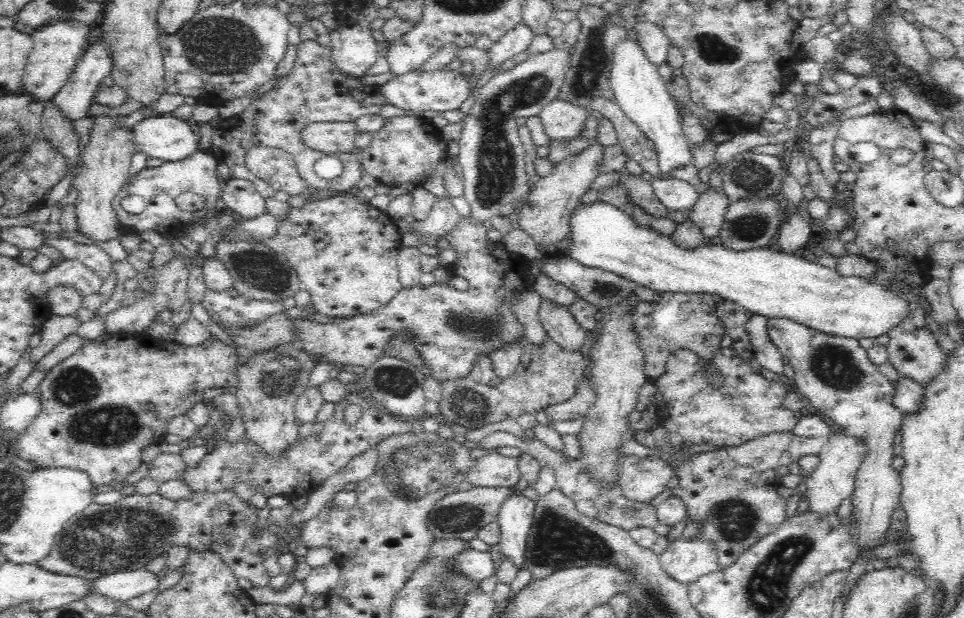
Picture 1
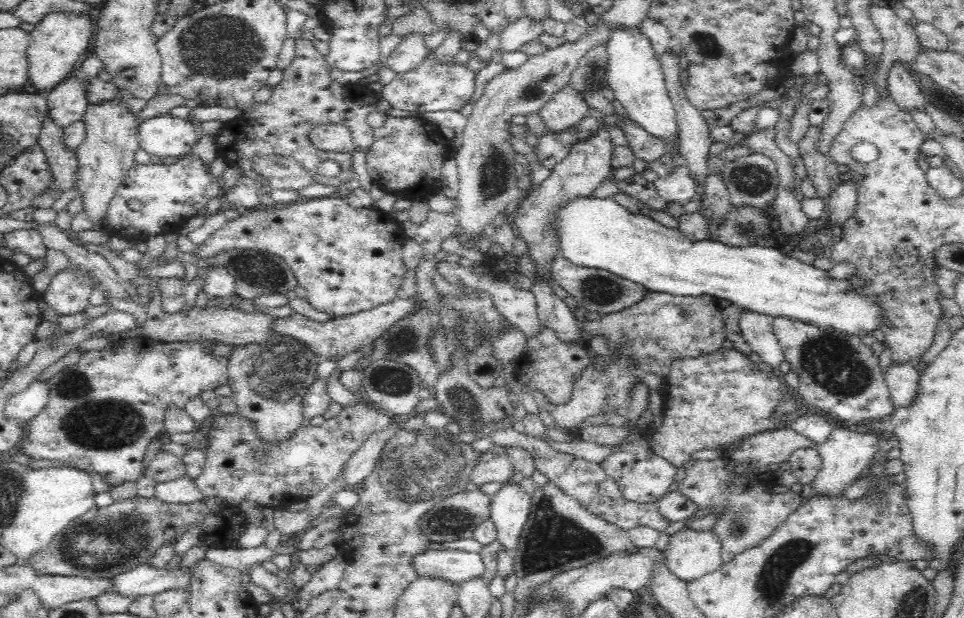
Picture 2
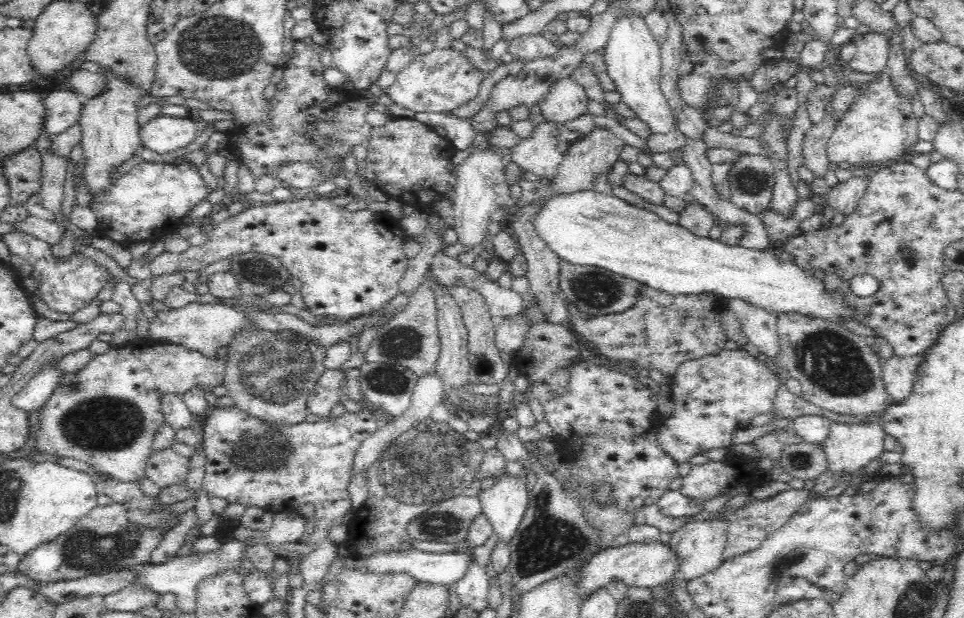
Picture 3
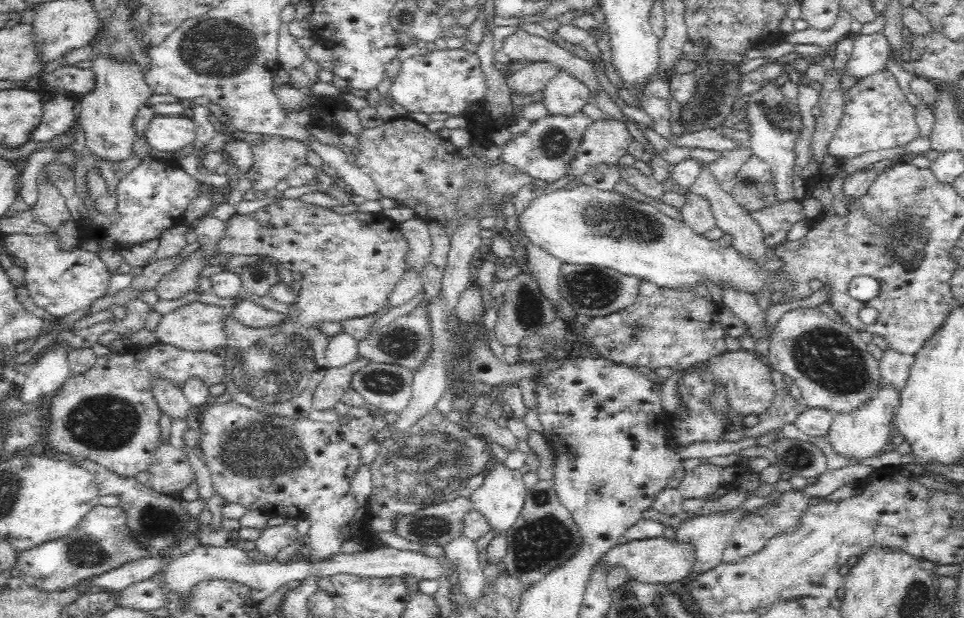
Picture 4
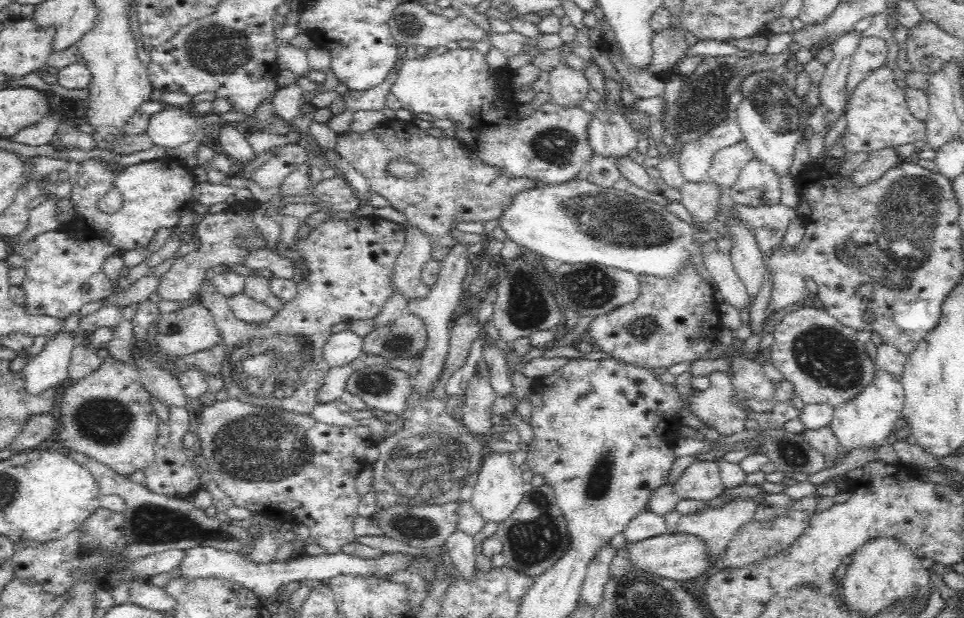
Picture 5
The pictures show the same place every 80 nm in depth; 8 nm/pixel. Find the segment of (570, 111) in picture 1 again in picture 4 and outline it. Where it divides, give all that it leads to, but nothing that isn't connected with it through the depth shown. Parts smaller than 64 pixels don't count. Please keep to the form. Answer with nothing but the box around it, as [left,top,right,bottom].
[542,69,590,117]

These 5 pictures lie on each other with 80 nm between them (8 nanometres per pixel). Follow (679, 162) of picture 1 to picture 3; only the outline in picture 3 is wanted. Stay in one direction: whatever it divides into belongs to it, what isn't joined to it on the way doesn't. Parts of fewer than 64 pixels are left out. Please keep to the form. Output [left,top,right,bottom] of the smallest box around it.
[603,18,674,134]

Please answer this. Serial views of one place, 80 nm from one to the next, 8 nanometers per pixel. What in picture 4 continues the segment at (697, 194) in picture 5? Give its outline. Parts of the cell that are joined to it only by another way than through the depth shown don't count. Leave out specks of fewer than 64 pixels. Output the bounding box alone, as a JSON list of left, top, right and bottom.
[680,192,716,235]

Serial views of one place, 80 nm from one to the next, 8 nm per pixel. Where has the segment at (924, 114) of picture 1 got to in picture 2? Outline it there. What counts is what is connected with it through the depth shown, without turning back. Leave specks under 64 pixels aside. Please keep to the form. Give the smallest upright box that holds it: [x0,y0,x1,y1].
[887,60,926,112]

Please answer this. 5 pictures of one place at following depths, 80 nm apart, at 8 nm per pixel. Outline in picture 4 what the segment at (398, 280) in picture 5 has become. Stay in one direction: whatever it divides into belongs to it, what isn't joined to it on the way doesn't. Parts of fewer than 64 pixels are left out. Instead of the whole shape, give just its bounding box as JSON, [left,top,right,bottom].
[399,216,433,269]

